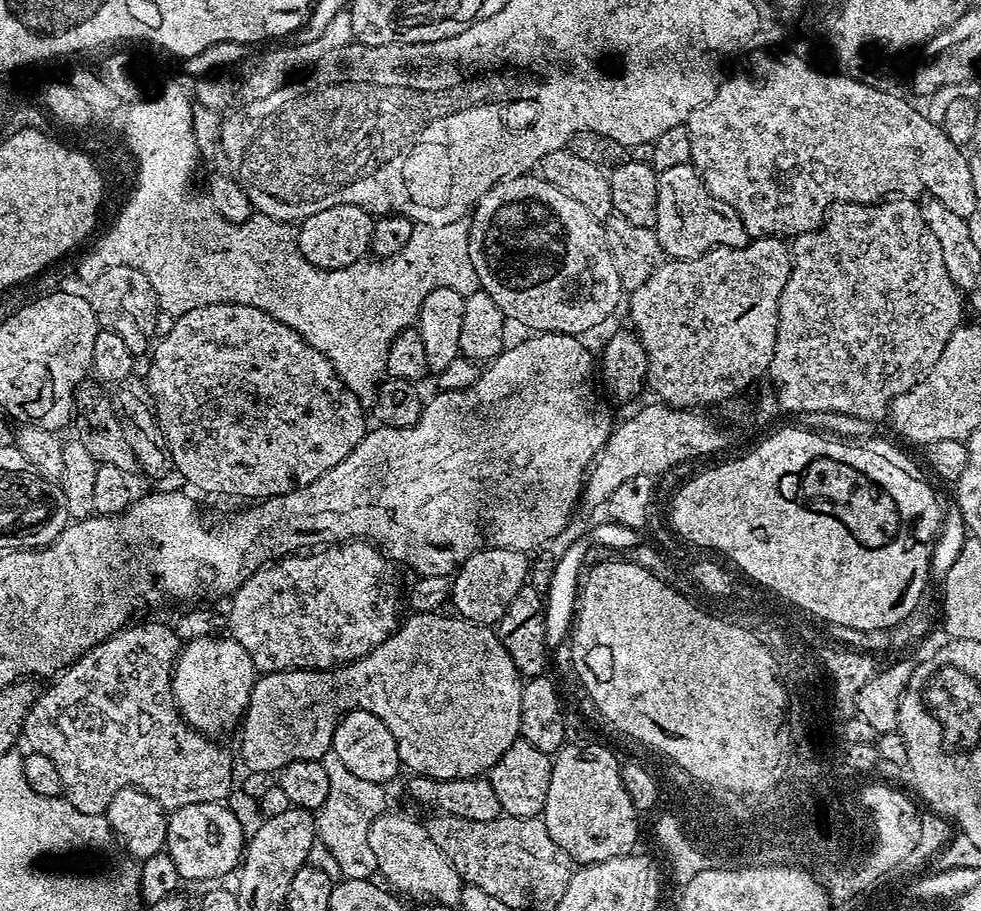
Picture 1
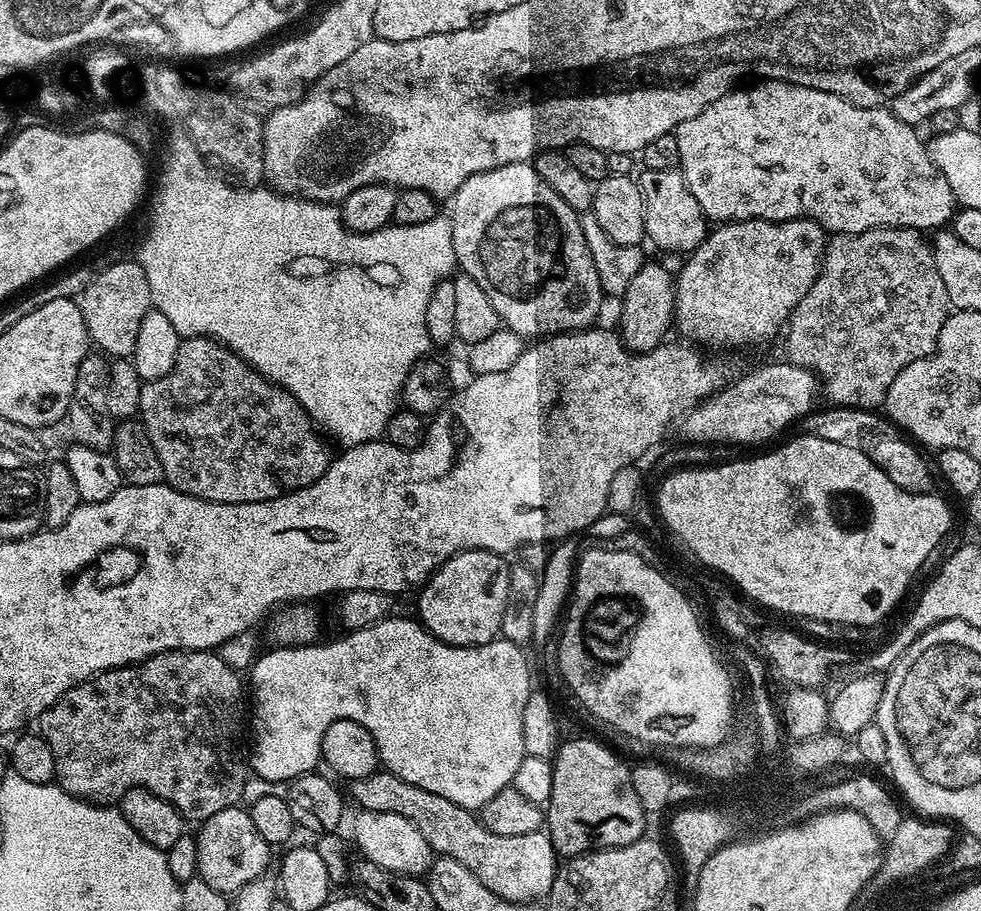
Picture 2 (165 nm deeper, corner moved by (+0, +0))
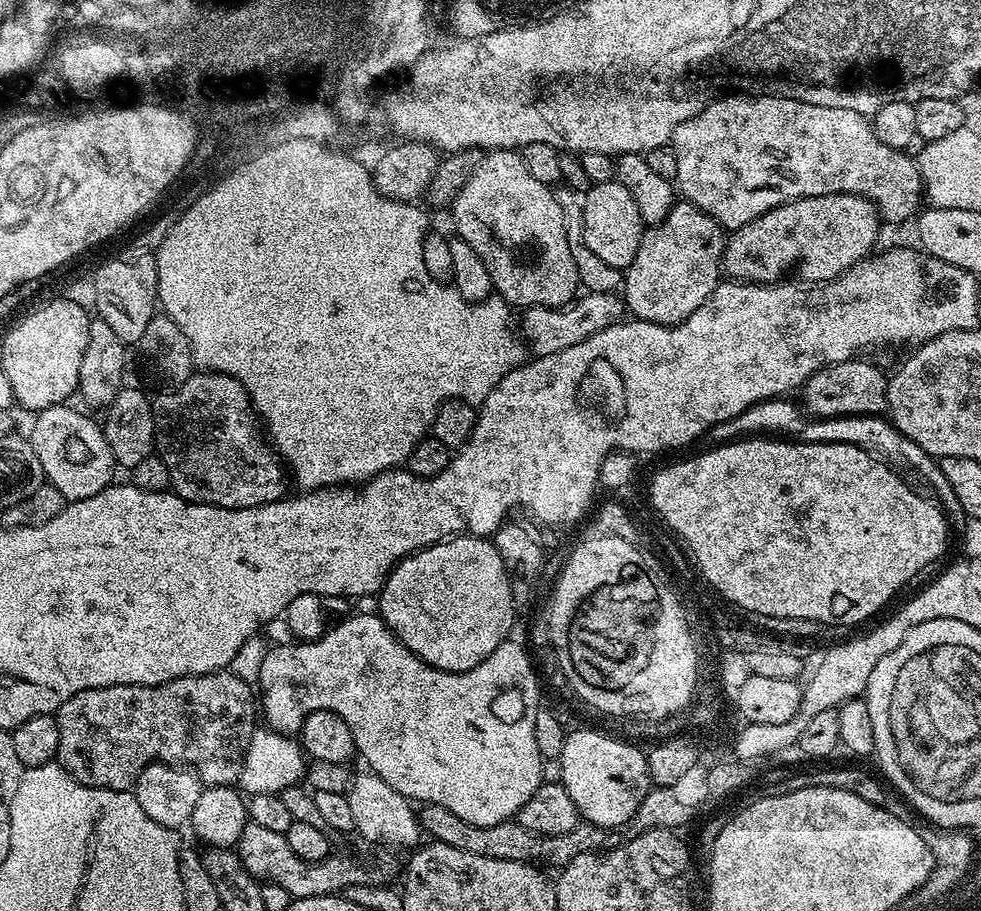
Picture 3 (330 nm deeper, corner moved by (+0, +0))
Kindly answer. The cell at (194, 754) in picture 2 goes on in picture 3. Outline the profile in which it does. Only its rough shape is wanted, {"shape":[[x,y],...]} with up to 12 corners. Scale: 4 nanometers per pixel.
{"shape":[[230,670],[82,690],[56,760],[127,792],[147,764],[235,785],[258,728]]}

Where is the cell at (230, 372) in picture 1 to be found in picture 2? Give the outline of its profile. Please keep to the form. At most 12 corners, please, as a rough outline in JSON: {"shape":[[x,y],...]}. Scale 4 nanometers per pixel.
{"shape":[[187,337],[138,416],[171,488],[219,504],[318,482],[304,407]]}

